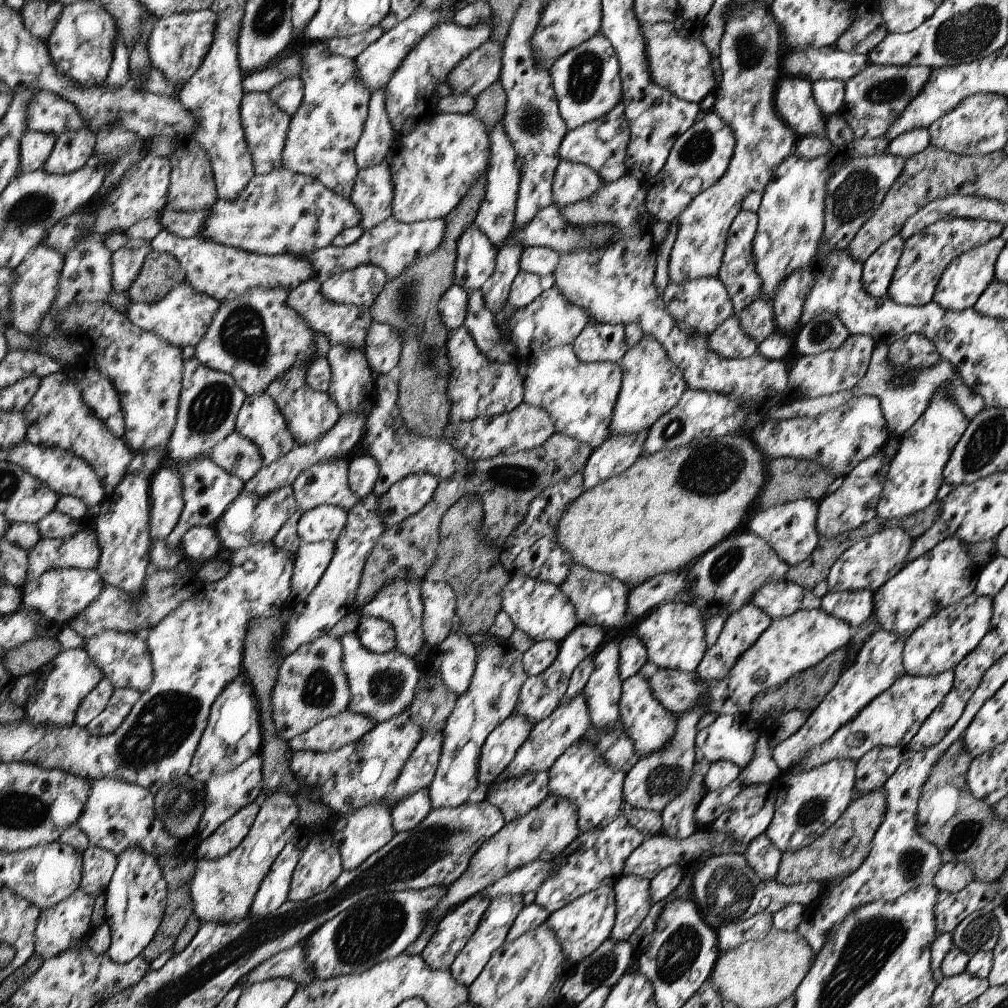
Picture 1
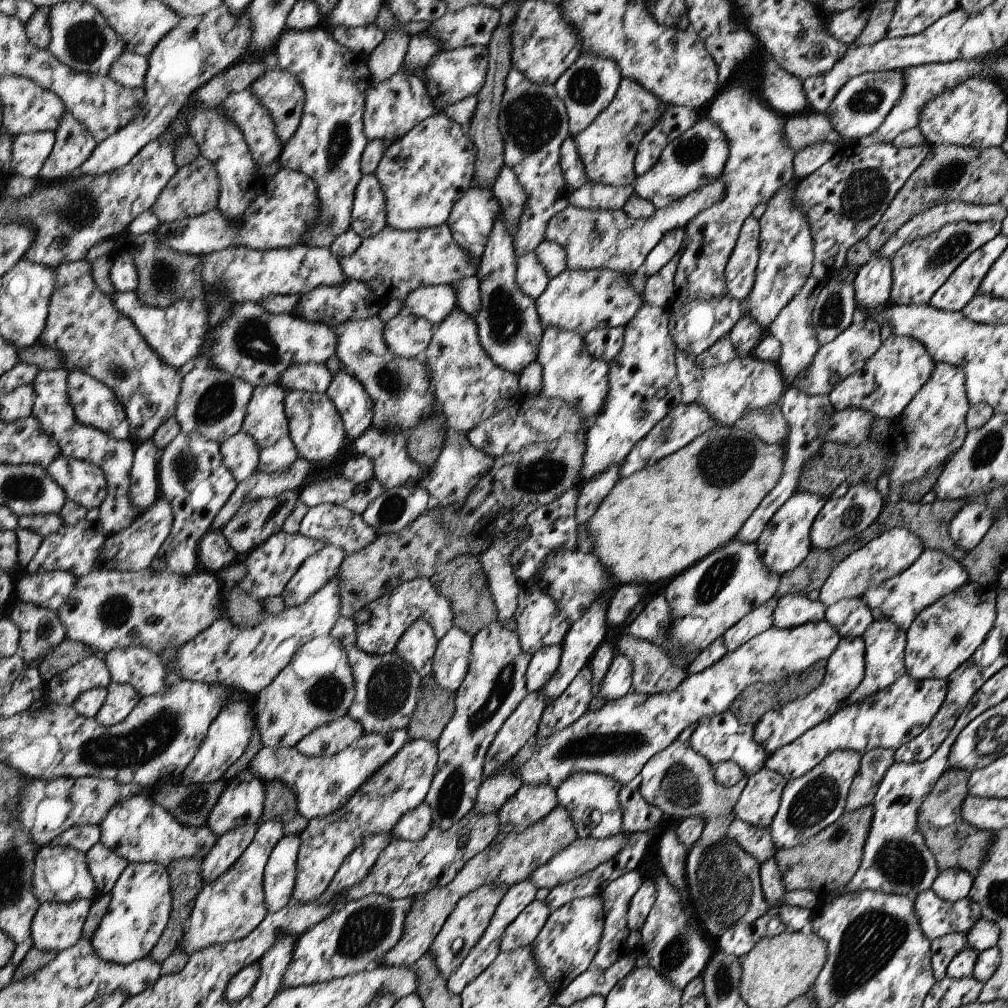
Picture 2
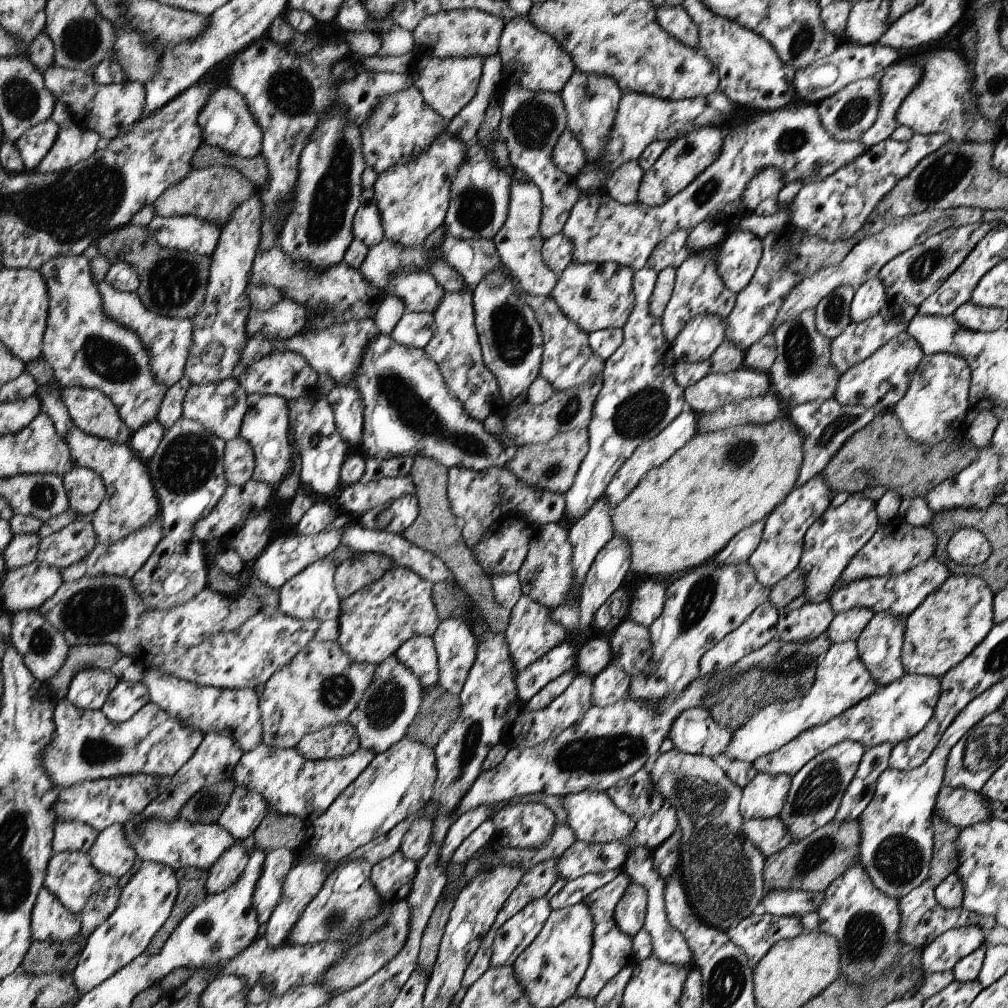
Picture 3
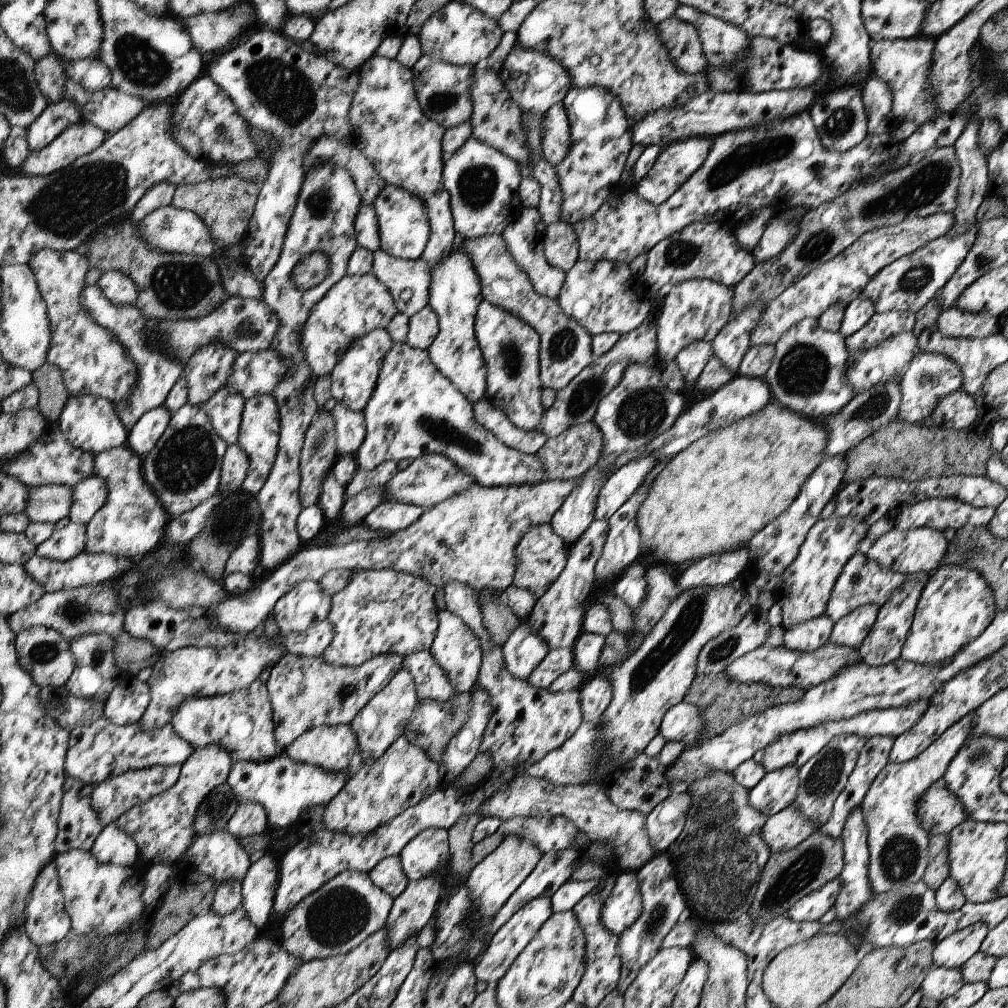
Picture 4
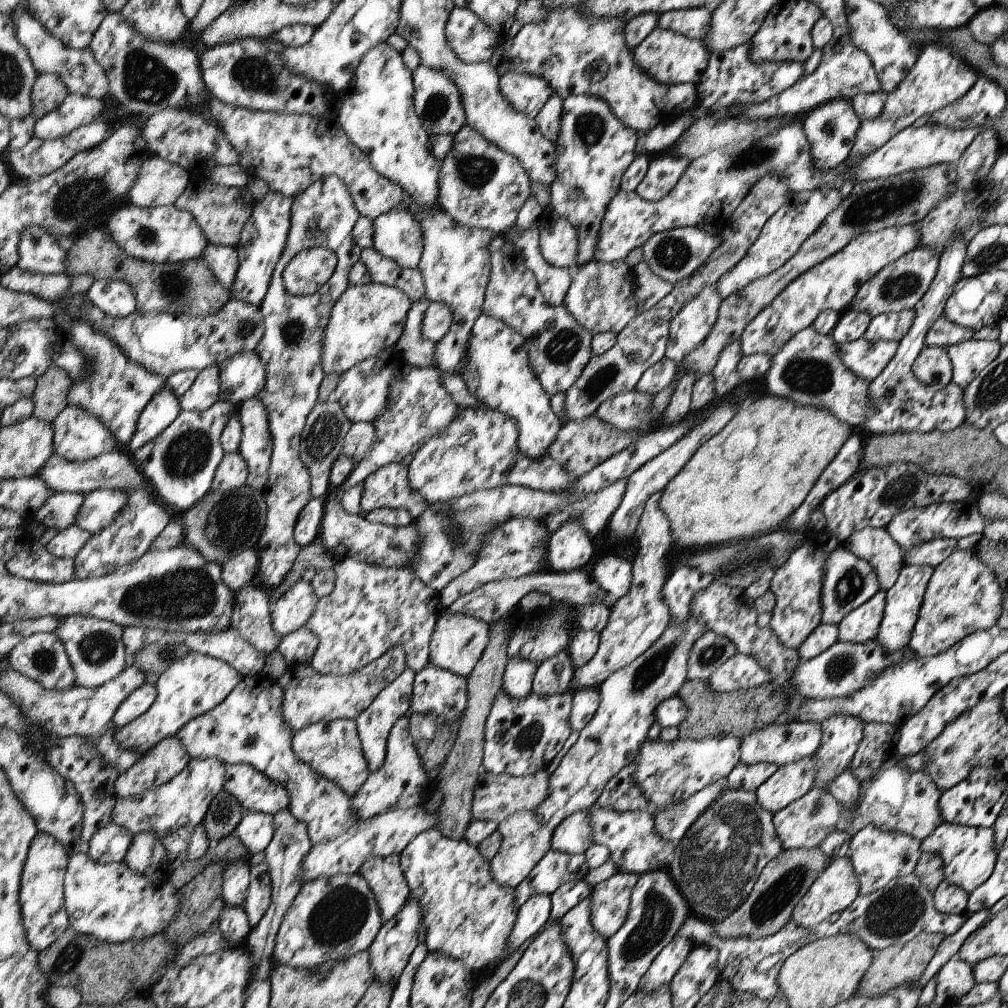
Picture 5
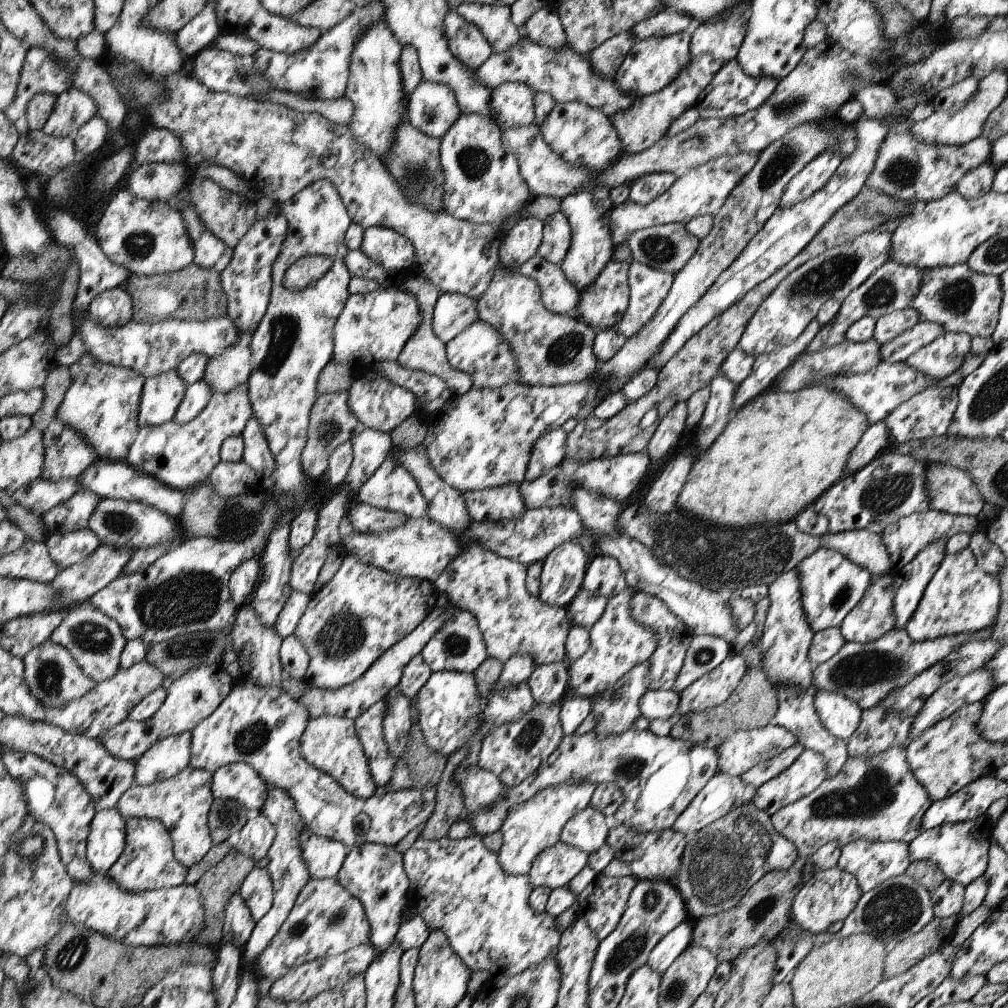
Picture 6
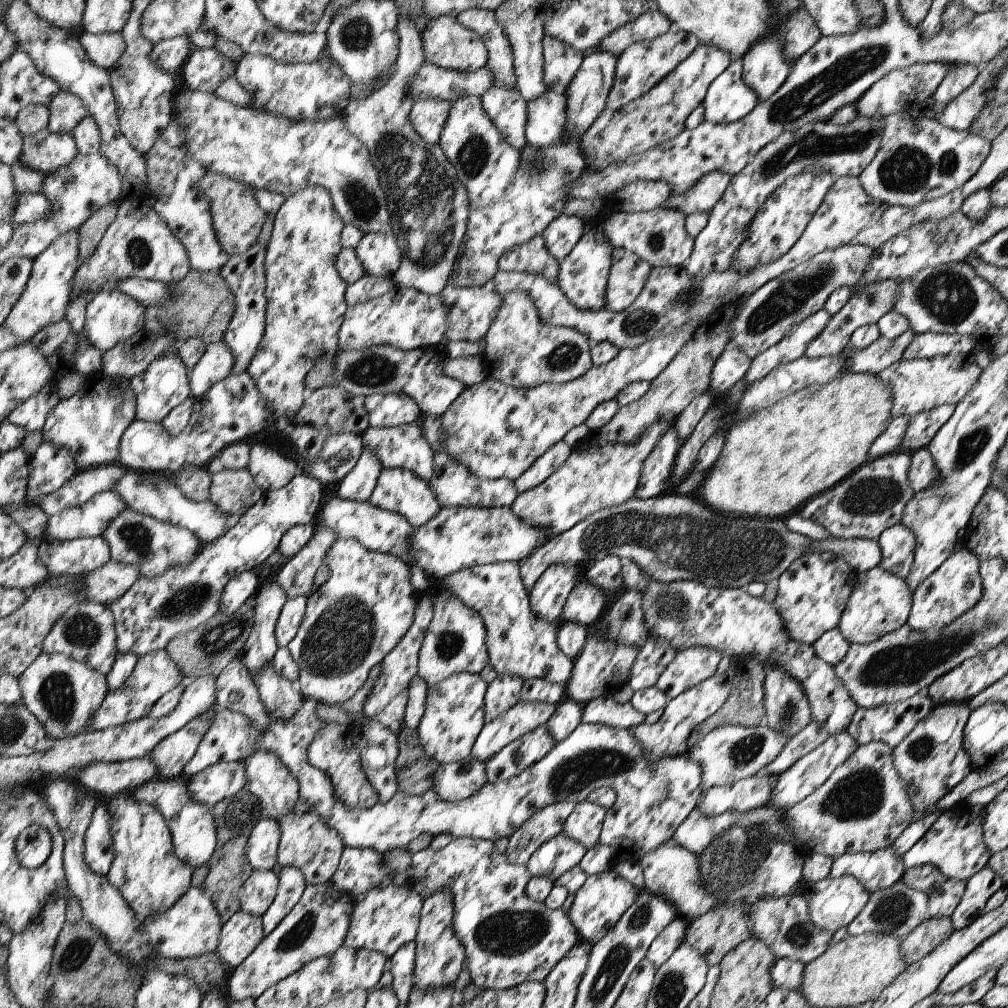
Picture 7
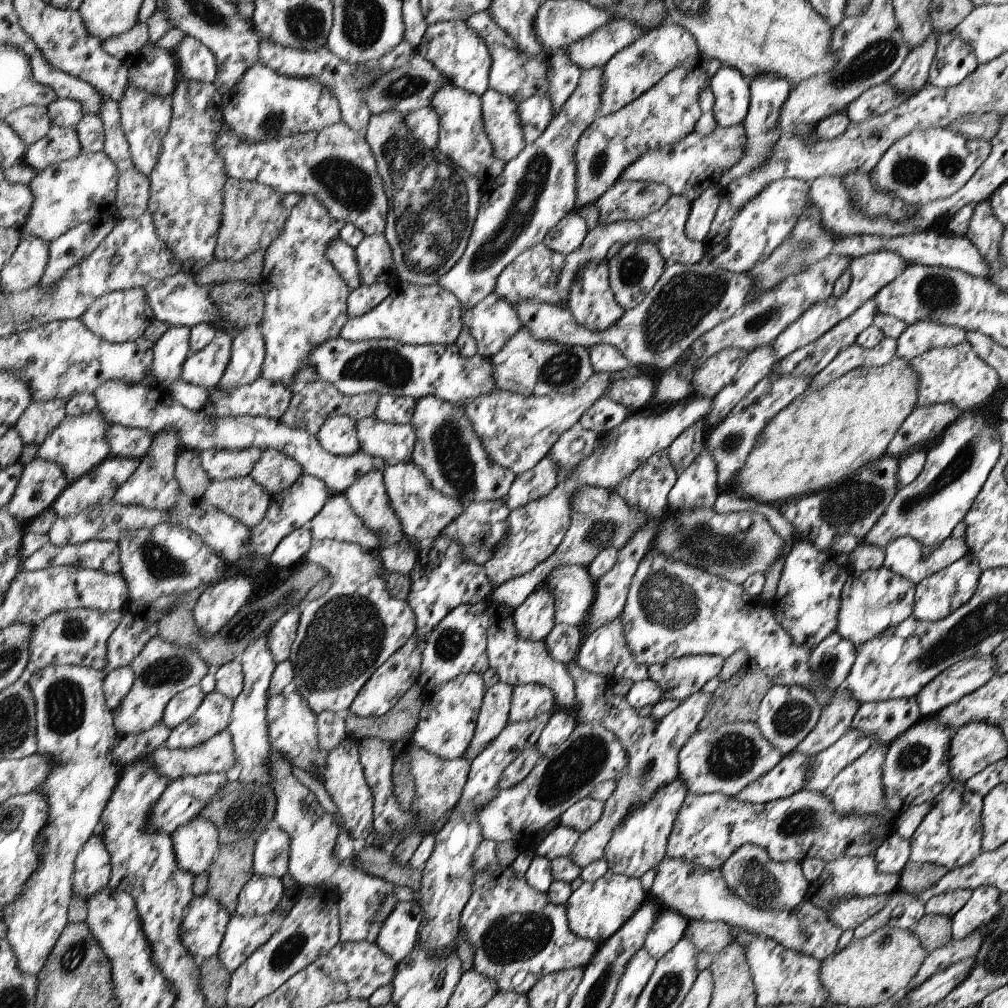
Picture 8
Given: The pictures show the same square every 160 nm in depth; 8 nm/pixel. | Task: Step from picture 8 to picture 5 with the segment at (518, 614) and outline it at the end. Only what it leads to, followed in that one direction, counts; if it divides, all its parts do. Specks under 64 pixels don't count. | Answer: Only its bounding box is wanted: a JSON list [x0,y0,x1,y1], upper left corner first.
[547,519,594,573]

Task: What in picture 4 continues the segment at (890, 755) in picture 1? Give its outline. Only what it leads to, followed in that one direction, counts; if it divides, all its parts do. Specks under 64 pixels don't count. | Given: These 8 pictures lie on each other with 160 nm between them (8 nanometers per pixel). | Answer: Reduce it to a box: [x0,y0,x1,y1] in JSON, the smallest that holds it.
[818,735,895,839]

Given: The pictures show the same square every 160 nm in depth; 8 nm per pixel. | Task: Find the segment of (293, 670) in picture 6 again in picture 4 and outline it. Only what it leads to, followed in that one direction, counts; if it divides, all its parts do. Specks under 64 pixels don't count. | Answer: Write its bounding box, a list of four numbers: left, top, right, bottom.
[284,619,335,657]

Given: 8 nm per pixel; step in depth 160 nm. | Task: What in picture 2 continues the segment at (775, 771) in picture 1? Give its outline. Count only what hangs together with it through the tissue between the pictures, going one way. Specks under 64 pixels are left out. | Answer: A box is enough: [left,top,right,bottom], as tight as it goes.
[640,741,817,941]

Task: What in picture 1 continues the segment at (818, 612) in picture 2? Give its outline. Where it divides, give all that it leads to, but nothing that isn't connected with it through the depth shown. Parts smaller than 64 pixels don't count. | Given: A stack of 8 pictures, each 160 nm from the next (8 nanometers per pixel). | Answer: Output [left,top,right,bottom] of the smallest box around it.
[752,579,821,619]

